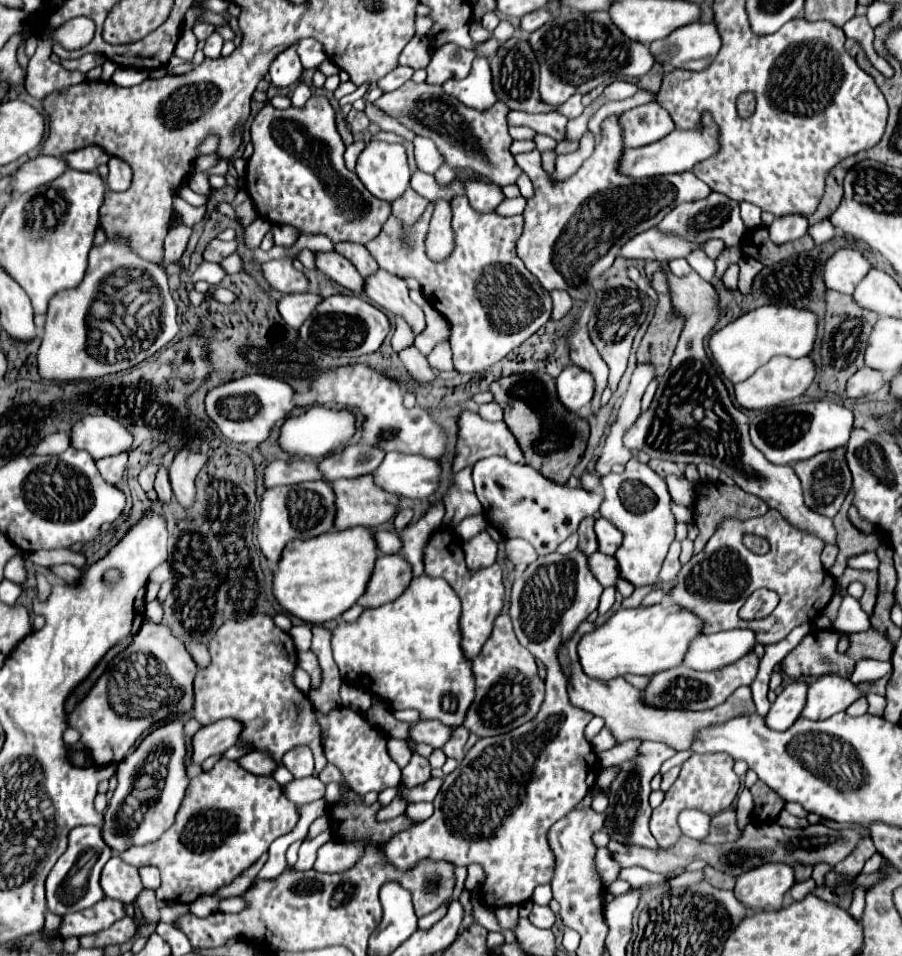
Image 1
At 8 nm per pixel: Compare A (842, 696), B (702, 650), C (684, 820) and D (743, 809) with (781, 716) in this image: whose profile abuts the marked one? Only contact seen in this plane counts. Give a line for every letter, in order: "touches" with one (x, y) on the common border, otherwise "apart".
A: touches (803, 699)
B: apart
C: apart
D: apart

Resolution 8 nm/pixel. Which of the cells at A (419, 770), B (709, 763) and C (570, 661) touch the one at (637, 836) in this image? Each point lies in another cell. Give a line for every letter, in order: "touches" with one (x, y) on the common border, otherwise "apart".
A: apart
B: touches (649, 824)
C: touches (660, 742)

